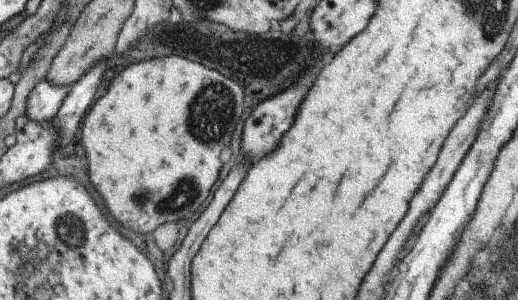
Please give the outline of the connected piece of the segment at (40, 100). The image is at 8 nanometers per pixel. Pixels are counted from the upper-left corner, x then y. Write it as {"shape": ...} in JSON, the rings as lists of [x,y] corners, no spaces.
{"shape":[[[40,80],[27,95],[24,117],[34,123],[44,123],[55,116],[70,87],[49,86]]]}

